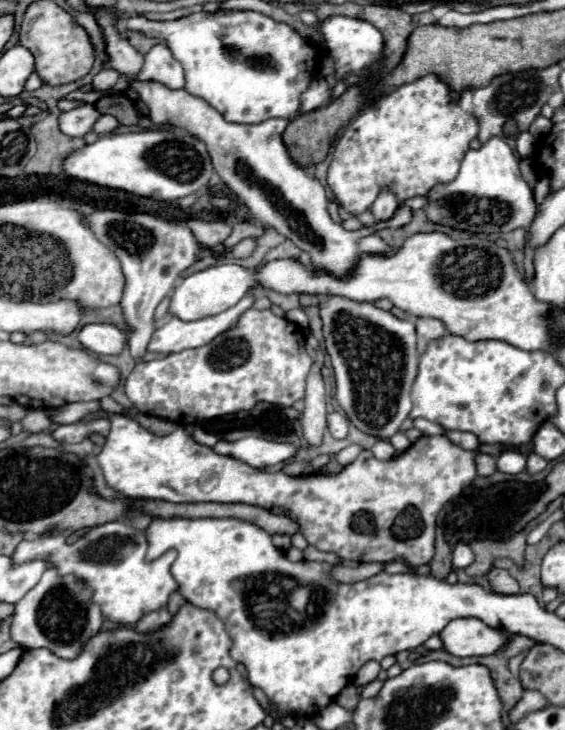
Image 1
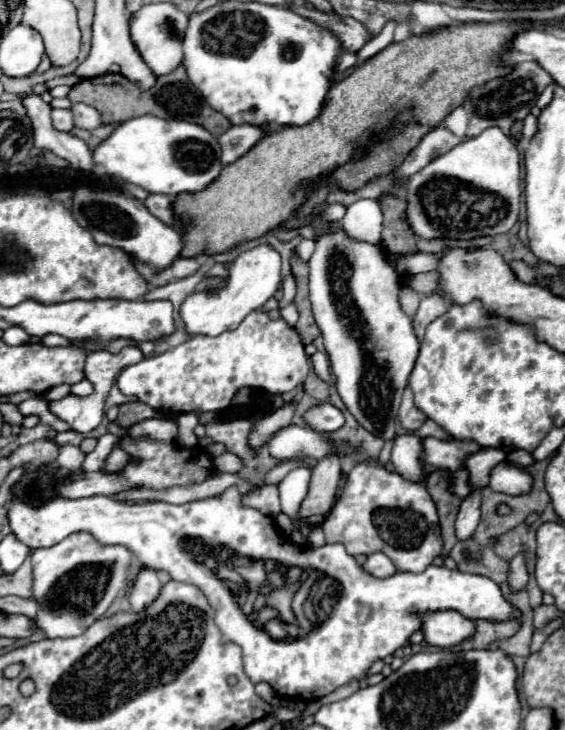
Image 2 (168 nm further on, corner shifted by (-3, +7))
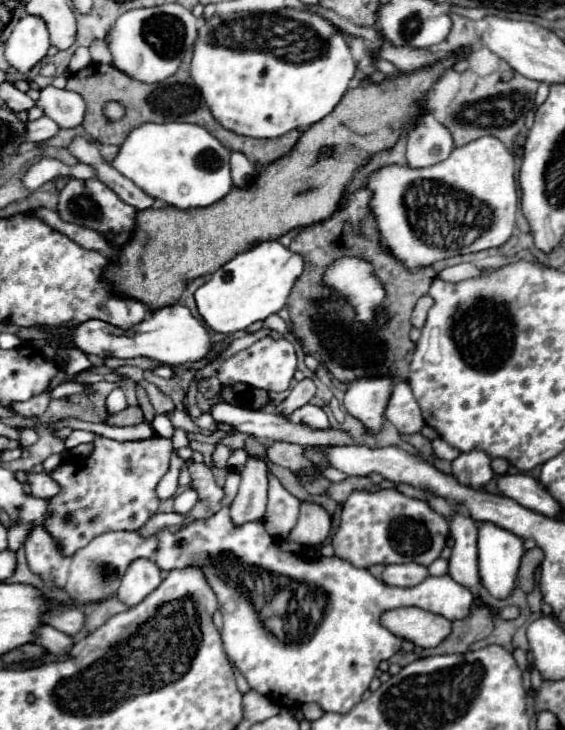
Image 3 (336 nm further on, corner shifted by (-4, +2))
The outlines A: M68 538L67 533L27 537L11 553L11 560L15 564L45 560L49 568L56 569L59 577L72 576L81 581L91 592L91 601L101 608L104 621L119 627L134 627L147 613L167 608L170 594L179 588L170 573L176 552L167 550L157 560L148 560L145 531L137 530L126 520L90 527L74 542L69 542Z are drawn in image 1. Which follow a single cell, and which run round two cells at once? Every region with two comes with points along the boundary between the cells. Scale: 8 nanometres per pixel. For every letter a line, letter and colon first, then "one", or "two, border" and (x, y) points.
A: one

